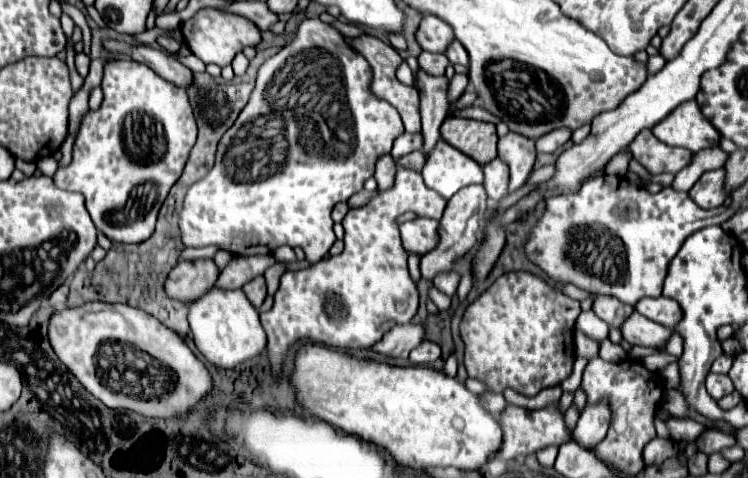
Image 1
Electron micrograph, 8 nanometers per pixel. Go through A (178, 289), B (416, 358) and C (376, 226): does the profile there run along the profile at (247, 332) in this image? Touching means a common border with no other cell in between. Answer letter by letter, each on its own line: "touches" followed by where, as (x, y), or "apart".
A: touches (200, 297)
B: apart
C: touches (263, 329)

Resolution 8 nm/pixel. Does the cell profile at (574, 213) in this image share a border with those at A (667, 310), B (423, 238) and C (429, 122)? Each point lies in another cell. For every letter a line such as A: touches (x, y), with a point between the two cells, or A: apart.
A: touches (646, 297)
B: apart
C: apart

